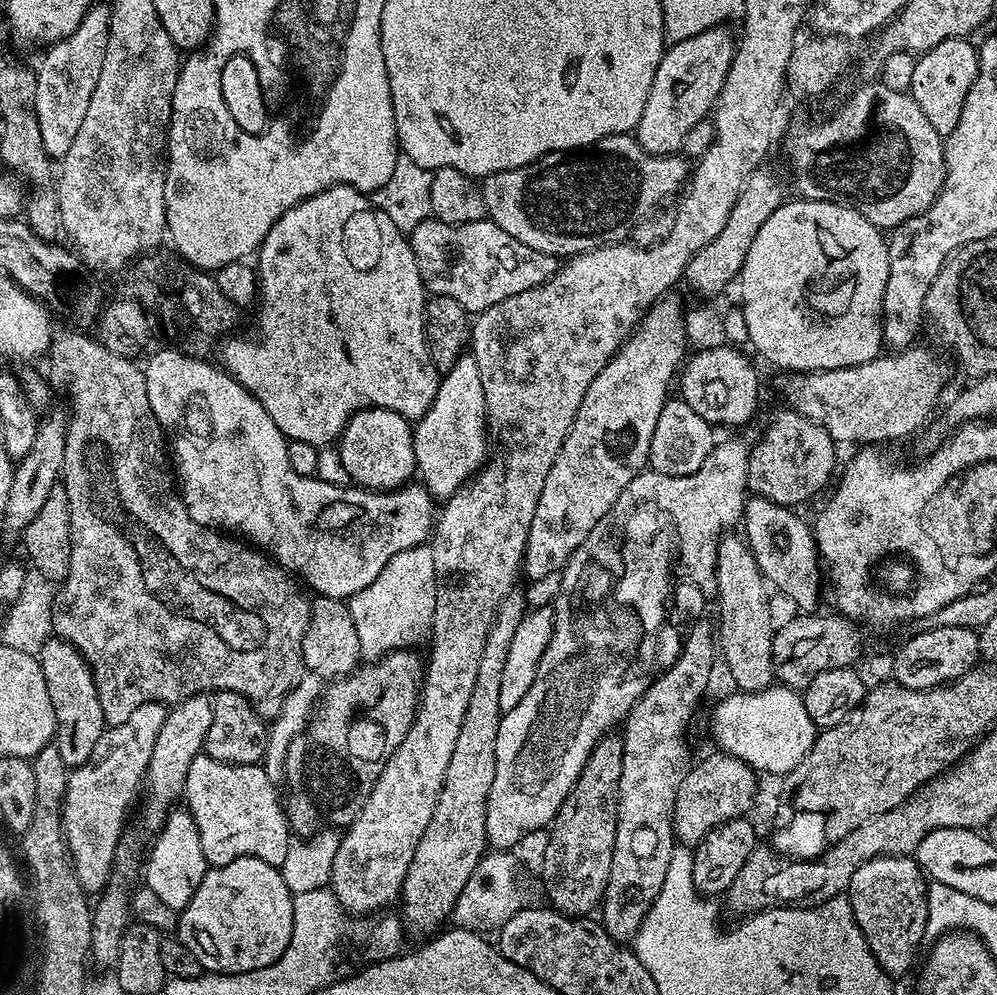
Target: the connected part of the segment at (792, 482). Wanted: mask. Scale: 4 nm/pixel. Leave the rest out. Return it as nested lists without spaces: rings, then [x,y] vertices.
[[[793,410],[785,411],[769,422],[764,440],[751,445],[748,453],[748,491],[775,504],[797,506],[818,495],[824,487],[829,487],[837,471],[838,444],[818,422]]]

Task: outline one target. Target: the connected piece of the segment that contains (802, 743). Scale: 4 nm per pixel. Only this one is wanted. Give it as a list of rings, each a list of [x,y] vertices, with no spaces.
[[[773,686],[761,692],[733,692],[714,710],[712,732],[721,751],[746,762],[755,771],[785,776],[805,758],[818,735],[803,697],[791,688]]]

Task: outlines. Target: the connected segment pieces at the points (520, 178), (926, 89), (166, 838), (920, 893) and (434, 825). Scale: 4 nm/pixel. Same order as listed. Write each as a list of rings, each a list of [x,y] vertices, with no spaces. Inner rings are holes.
[[[635,135],[607,136],[587,150],[551,152],[533,164],[518,170],[506,170],[483,177],[487,219],[502,226],[510,238],[526,242],[533,250],[542,250],[557,258],[571,258],[600,248],[604,244],[618,244],[629,239],[632,227],[647,212],[652,212],[663,200],[675,197],[690,179],[690,164],[683,155],[655,156],[636,141]]]
[[[968,38],[943,40],[928,52],[916,56],[910,95],[942,138],[958,126],[958,118],[962,118],[962,102],[966,102],[966,94],[970,94],[970,86],[974,86],[978,74],[978,48],[972,42]]]
[[[173,810],[168,814],[168,821],[155,833],[153,844],[142,864],[142,880],[166,906],[177,910],[185,908],[194,898],[194,890],[208,873],[209,863],[202,854],[202,842],[198,838],[198,826],[194,826],[194,818],[186,810]]]
[[[875,856],[870,862],[854,870],[854,878],[850,878],[846,889],[846,899],[852,907],[856,925],[866,938],[866,946],[870,946],[880,969],[890,978],[906,975],[911,970],[916,955],[917,960],[921,955],[920,944],[925,943],[928,884],[923,867],[912,856]]]
[[[513,590],[498,606],[490,634],[486,634],[478,678],[474,682],[474,691],[470,693],[470,706],[466,706],[466,718],[458,730],[458,742],[454,745],[450,766],[446,766],[446,778],[434,806],[434,818],[430,818],[426,834],[422,834],[422,839],[418,841],[414,862],[410,862],[410,870],[404,879],[402,928],[407,935],[409,932],[412,936],[431,938],[449,923],[458,894],[462,894],[466,882],[470,882],[474,866],[478,866],[489,847],[486,802],[490,786],[494,786],[496,743],[502,715],[498,690],[502,686],[506,658],[510,655],[510,642],[514,642],[514,634],[524,615],[524,596],[520,590]]]

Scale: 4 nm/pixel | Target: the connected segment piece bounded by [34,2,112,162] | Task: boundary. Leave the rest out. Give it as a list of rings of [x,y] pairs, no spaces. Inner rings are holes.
[[[93,3],[82,18],[78,30],[47,49],[36,73],[36,97],[34,104],[38,114],[38,130],[42,130],[42,146],[53,161],[63,161],[66,150],[78,135],[78,126],[86,118],[94,86],[98,86],[98,74],[102,74],[102,61],[106,59],[106,42],[110,38],[111,7],[107,3]]]

